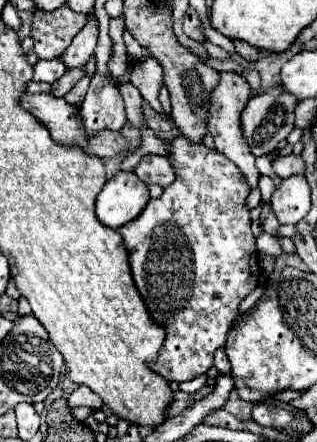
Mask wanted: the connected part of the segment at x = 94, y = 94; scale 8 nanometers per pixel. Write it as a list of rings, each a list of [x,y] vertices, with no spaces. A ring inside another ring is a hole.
[[[98,72],[92,76],[88,94],[80,106],[88,134],[96,134],[100,130],[118,132],[126,124],[124,100],[118,86],[120,82],[112,76],[102,76]]]

